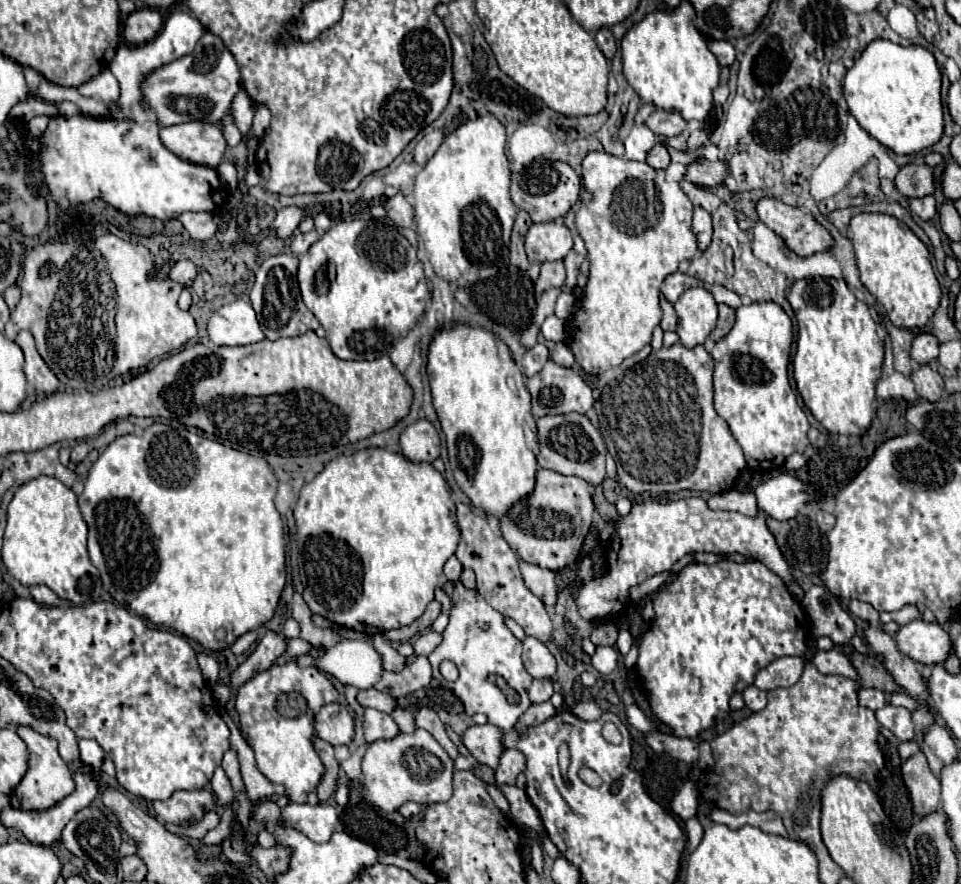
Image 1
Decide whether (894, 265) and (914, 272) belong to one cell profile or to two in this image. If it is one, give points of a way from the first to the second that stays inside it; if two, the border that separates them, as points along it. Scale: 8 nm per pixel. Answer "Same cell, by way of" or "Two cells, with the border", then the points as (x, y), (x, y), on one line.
Same cell, by way of (904, 271)

